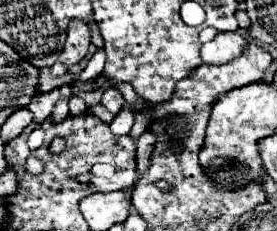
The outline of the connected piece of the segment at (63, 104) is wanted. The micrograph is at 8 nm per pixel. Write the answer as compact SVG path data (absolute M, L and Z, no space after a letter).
M61 96L55 104L53 112L50 116L51 120L53 120L54 124L58 124L61 120L65 120L67 116L69 116L69 107L68 107L68 99Z

